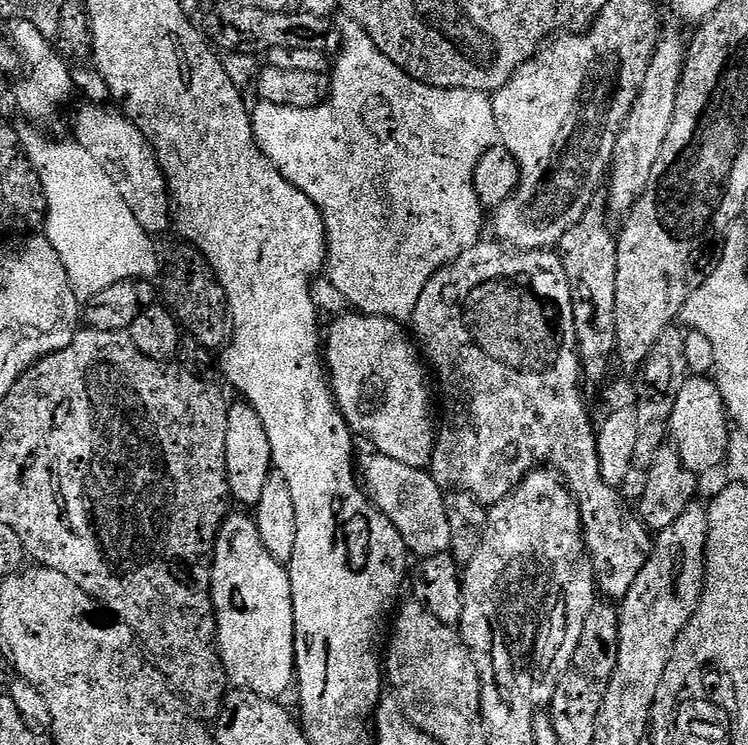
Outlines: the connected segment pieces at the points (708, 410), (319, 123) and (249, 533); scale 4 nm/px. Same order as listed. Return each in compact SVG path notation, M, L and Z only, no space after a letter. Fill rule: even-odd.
M696 378L688 382L676 406L675 419L670 424L670 436L672 440L676 439L676 448L680 451L679 463L694 473L707 473L723 461L730 431L726 426L726 405L720 397L715 379ZM699 400L705 400L708 404L696 404Z
M348 22L342 28L342 51L336 64L336 76L331 77L332 90L325 104L319 104L317 108L291 108L285 104L275 104L260 100L257 108L251 109L252 133L256 139L256 145L274 162L274 166L287 180L318 210L324 219L324 225L328 231L328 263L326 265L326 277L332 283L332 288L348 304L353 304L357 313L366 316L385 316L391 320L401 322L411 321L414 310L418 306L418 298L422 298L422 290L430 282L434 273L442 268L447 268L453 260L458 260L467 248L481 239L480 214L482 207L480 200L473 192L473 180L475 170L490 147L496 141L496 120L493 101L489 93L471 92L465 88L435 88L415 80L410 74L406 74L382 50L376 48L372 37L355 22Z
M232 516L220 528L220 537L216 540L216 553L212 556L212 604L211 611L216 617L216 639L214 641L220 658L220 665L224 668L225 677L232 680L237 689L245 692L253 692L267 700L276 700L287 690L288 686L293 685L296 672L296 655L294 654L294 606L292 605L292 587L288 577L287 567L281 561L273 558L260 537L260 530L256 525L255 519L248 516Z

